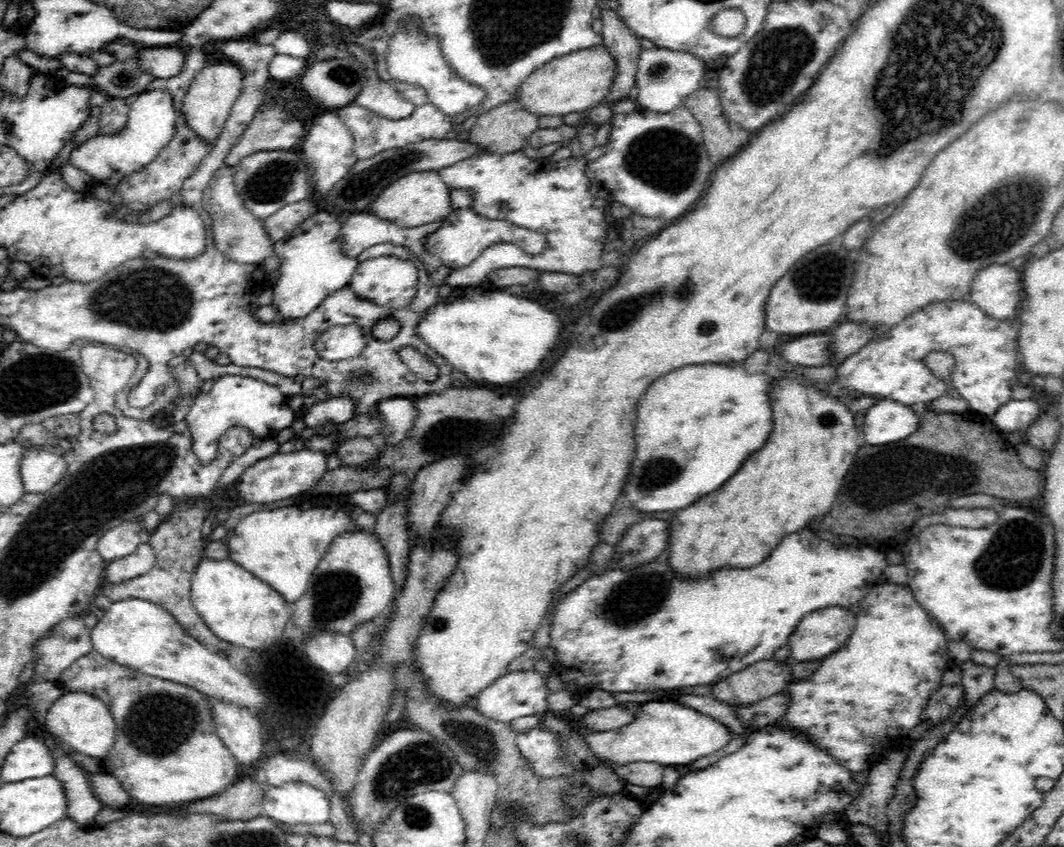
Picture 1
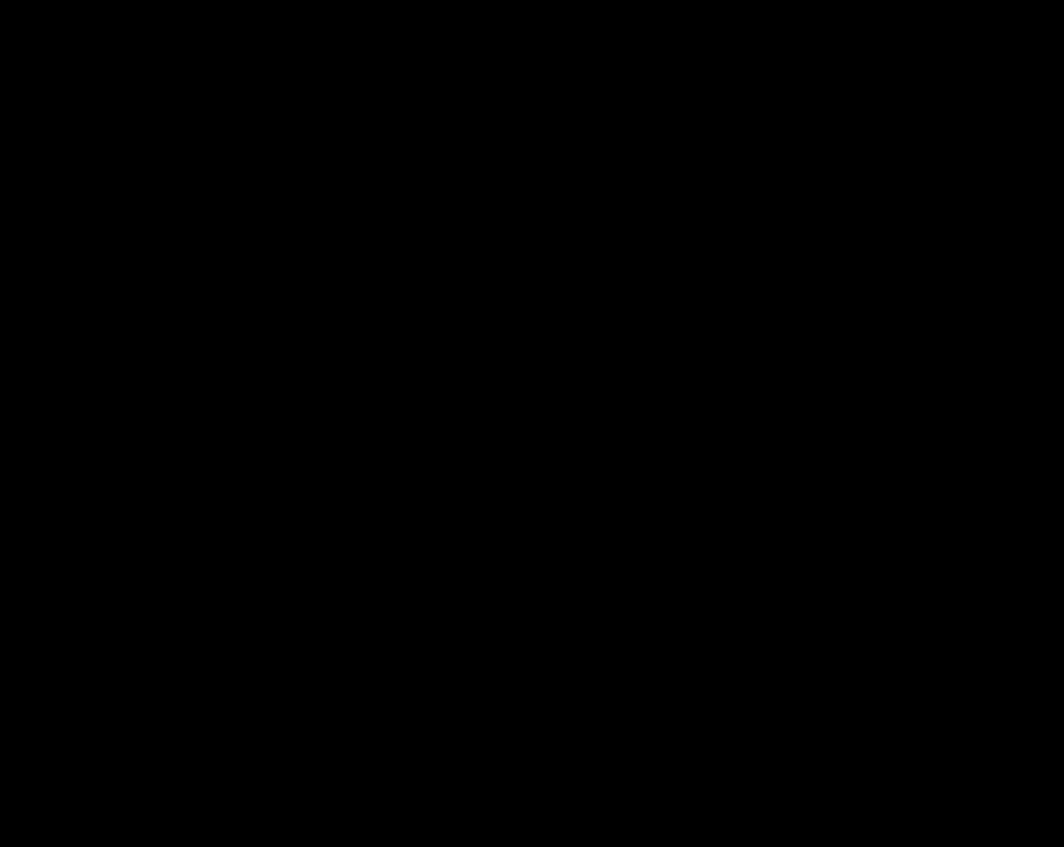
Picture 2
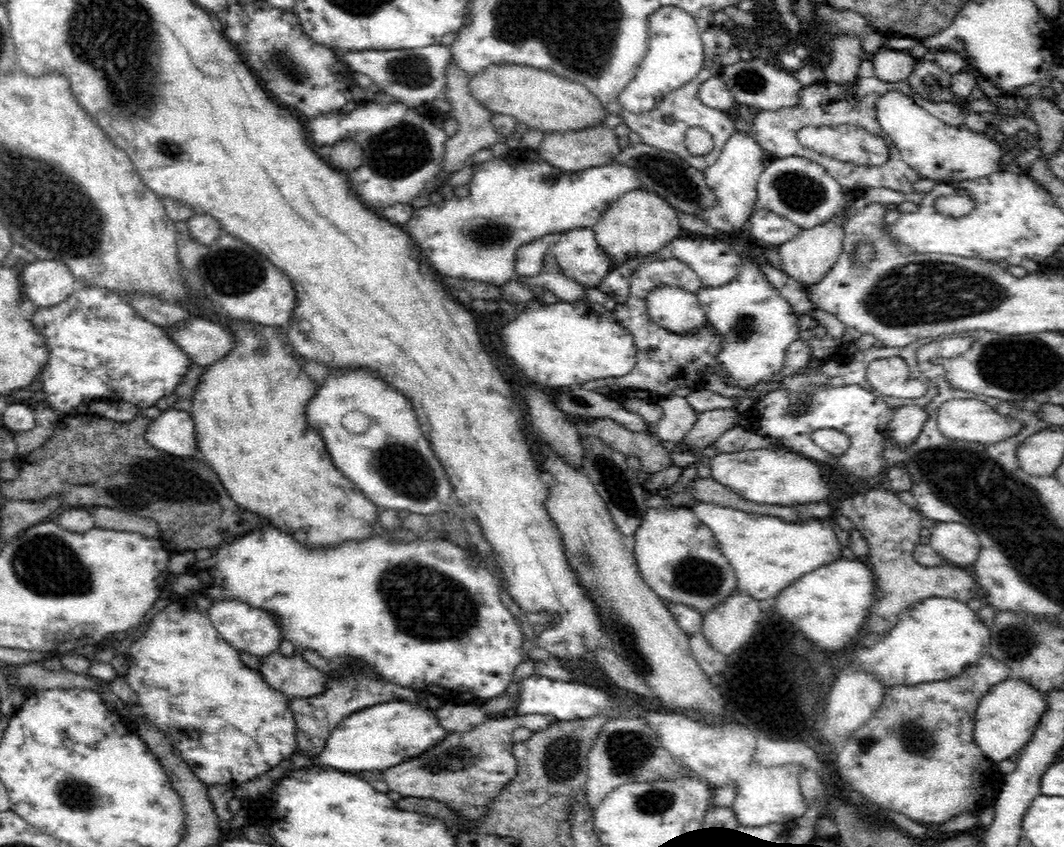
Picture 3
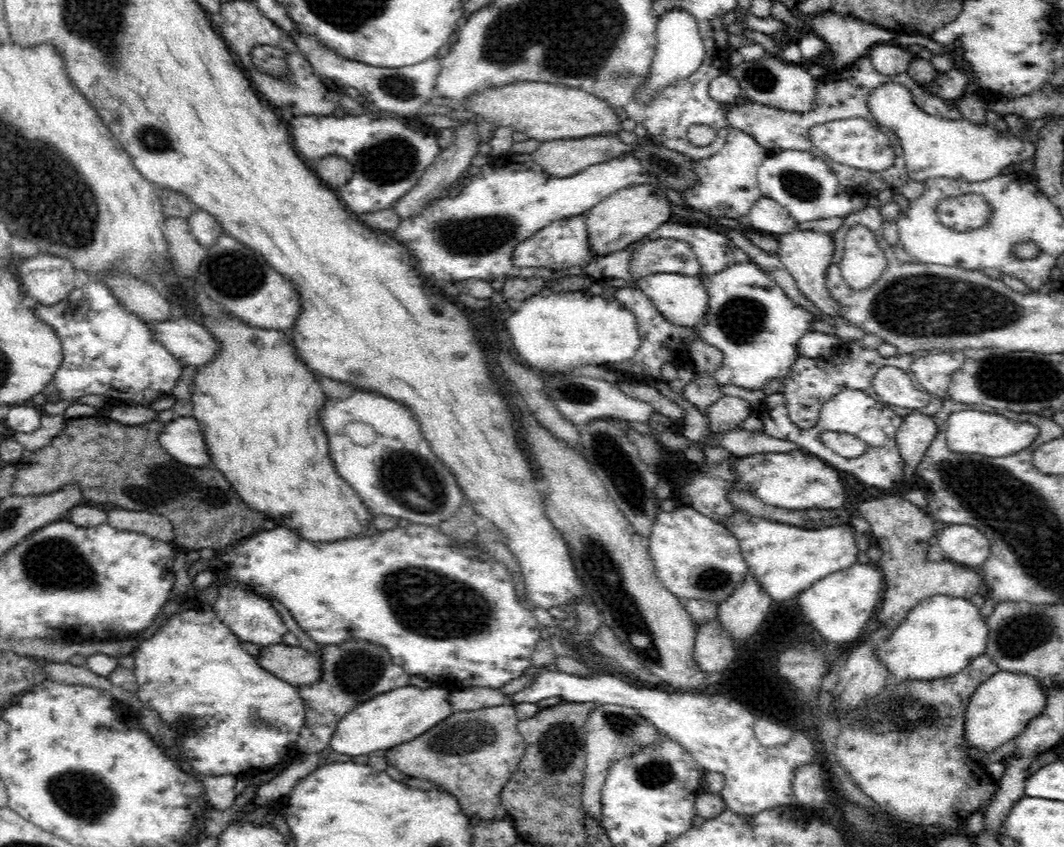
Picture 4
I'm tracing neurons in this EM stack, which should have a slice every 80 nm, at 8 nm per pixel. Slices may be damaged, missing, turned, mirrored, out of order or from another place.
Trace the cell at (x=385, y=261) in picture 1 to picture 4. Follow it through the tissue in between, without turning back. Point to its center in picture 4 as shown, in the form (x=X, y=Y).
(x=680, y=298)

